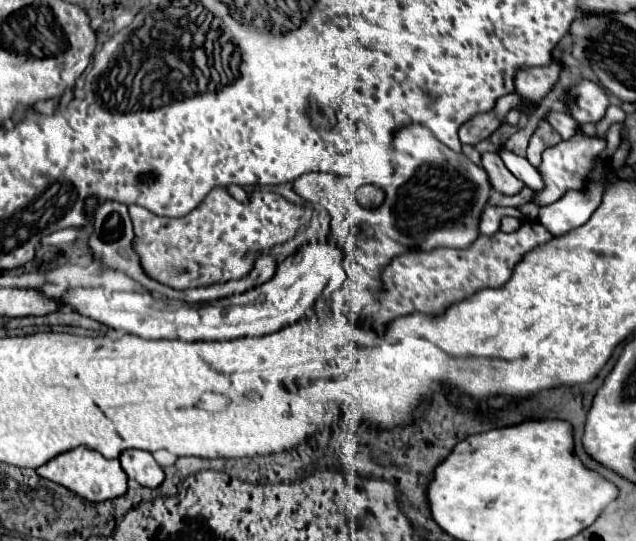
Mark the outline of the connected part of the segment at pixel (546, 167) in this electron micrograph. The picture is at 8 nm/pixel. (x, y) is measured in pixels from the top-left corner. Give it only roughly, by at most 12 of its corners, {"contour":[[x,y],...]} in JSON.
{"contour":[[577,132],[543,152],[543,192],[547,206],[581,190],[605,140]]}

